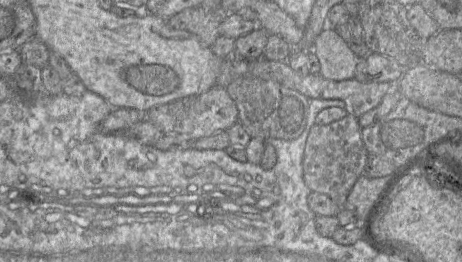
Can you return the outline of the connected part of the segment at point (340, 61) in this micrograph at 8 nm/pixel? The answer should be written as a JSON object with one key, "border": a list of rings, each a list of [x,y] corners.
{"border":[[[326,27],[318,35],[311,51],[320,62],[319,75],[323,78],[333,81],[355,78],[359,58],[331,27]]]}

